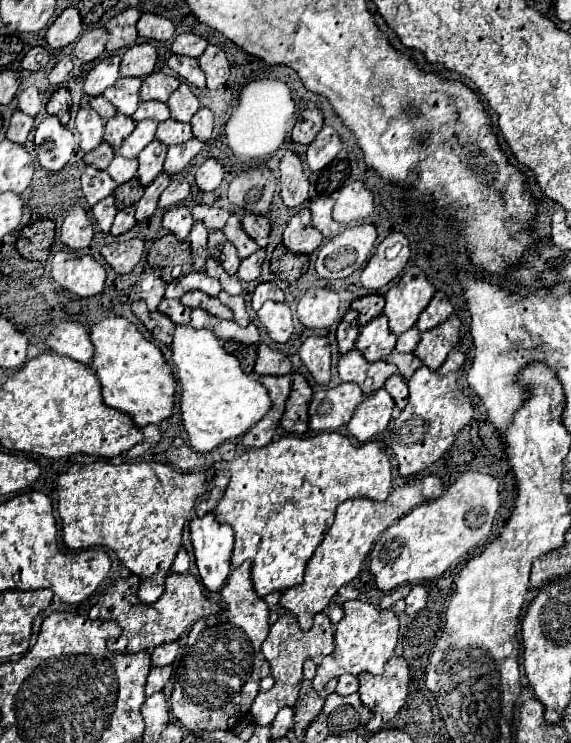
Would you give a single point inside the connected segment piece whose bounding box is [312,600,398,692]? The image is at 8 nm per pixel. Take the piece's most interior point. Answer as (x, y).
(365, 638)

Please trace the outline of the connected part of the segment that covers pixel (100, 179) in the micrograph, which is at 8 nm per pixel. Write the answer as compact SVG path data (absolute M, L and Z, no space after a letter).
M86 166L84 174L82 174L82 192L84 192L90 206L94 206L102 198L110 196L116 190L116 186L118 184L112 182L112 178L104 170L96 170L94 166Z

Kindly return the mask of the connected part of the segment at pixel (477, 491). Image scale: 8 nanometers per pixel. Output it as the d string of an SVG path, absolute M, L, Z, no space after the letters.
M480 472L462 474L440 498L416 506L378 538L370 552L370 572L376 586L390 592L404 582L418 584L444 574L446 566L452 566L458 558L490 536L498 508L500 498L494 476Z

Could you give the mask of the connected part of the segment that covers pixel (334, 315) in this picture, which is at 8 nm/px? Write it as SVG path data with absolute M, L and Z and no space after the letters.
M310 288L300 298L296 312L306 328L328 328L338 320L338 294L330 288Z

